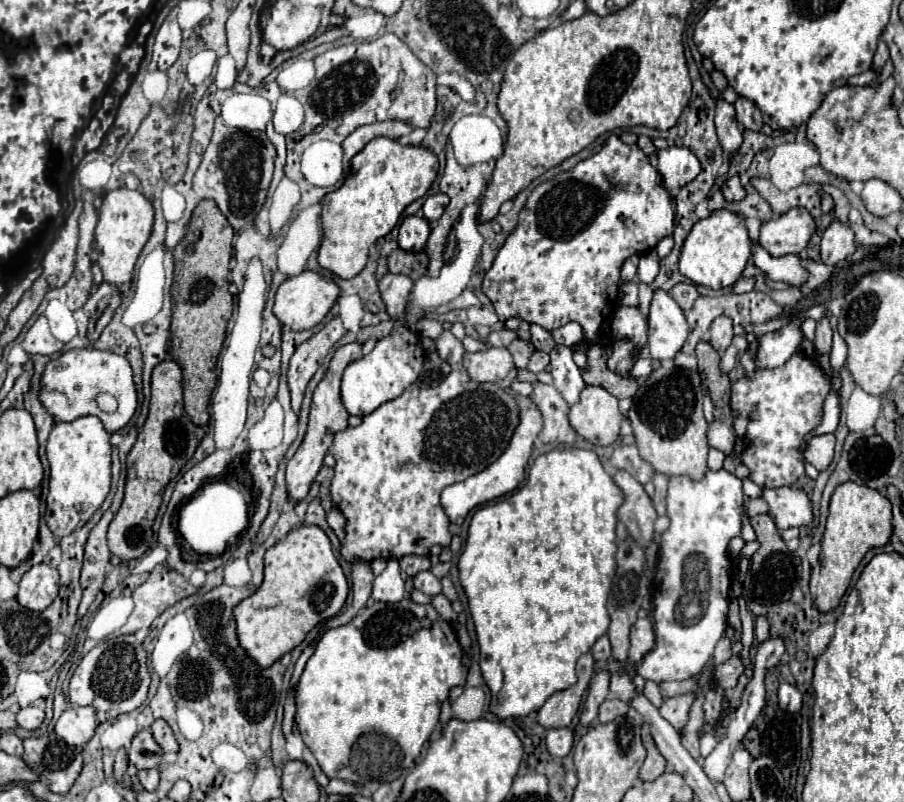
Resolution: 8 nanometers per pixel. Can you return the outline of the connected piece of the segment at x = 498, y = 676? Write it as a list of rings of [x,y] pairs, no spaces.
[[[562,448],[562,450],[550,450],[542,456],[538,456],[528,472],[528,480],[522,488],[516,490],[516,494],[510,494],[510,498],[499,499],[498,502],[488,503],[476,510],[472,516],[470,528],[468,528],[468,538],[464,552],[458,560],[458,570],[460,570],[460,584],[468,596],[468,606],[470,614],[476,626],[476,636],[478,636],[478,646],[480,646],[480,670],[482,676],[492,692],[490,700],[490,712],[498,718],[520,718],[528,716],[530,712],[536,712],[542,708],[542,704],[560,690],[570,688],[576,682],[576,660],[586,654],[592,644],[606,634],[610,616],[606,610],[608,602],[608,592],[612,584],[612,574],[616,570],[616,510],[624,502],[624,496],[620,488],[614,484],[614,480],[606,474],[602,468],[596,452],[592,450],[580,450],[580,448]]]

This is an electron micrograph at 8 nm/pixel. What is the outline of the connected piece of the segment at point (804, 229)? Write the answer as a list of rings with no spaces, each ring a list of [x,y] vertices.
[[[804,208],[788,210],[776,220],[768,220],[760,228],[760,246],[774,258],[798,254],[806,248],[810,236],[816,232],[816,222]]]

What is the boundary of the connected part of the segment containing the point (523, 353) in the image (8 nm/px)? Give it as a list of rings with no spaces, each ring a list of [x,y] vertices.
[[[514,340],[508,346],[508,350],[510,350],[512,358],[514,358],[516,368],[526,368],[528,366],[528,360],[530,360],[530,356],[534,352],[534,346],[530,342],[526,342],[526,340]]]

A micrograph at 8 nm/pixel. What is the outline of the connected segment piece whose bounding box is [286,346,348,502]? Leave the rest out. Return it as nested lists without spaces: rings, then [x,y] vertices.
[[[338,346],[332,360],[330,360],[330,366],[326,370],[326,376],[318,382],[316,390],[314,390],[314,396],[312,396],[312,408],[310,408],[310,420],[308,420],[308,430],[306,430],[306,436],[304,436],[304,442],[300,444],[300,448],[296,450],[296,454],[288,460],[288,468],[286,468],[286,482],[288,482],[288,496],[298,502],[302,500],[308,490],[310,490],[310,484],[314,482],[316,474],[320,472],[322,468],[322,460],[324,460],[324,454],[328,452],[332,440],[334,440],[334,434],[344,430],[348,426],[348,412],[344,408],[344,404],[340,402],[340,378],[342,378],[342,372],[344,372],[344,346]]]

